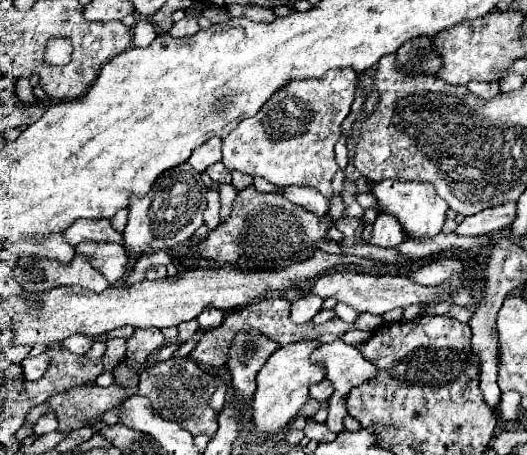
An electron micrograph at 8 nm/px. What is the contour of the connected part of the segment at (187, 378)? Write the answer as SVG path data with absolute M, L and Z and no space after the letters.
M169 358L143 370L143 374L139 376L137 394L147 396L163 418L177 422L183 430L189 430L191 434L207 434L209 438L213 438L217 432L217 414L207 404L213 392L215 378L203 366L199 366L191 358Z

